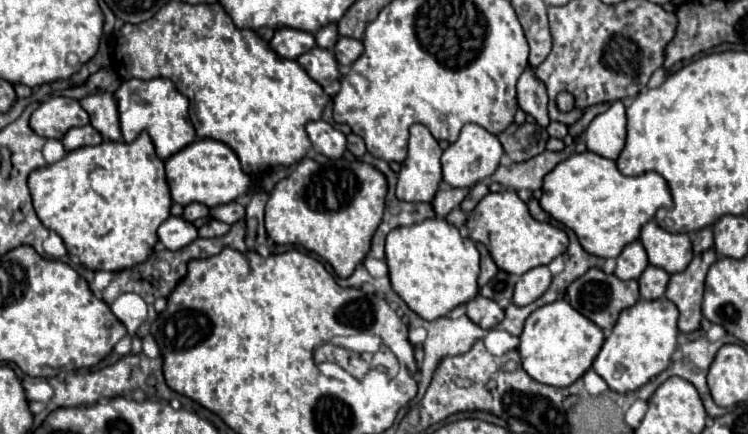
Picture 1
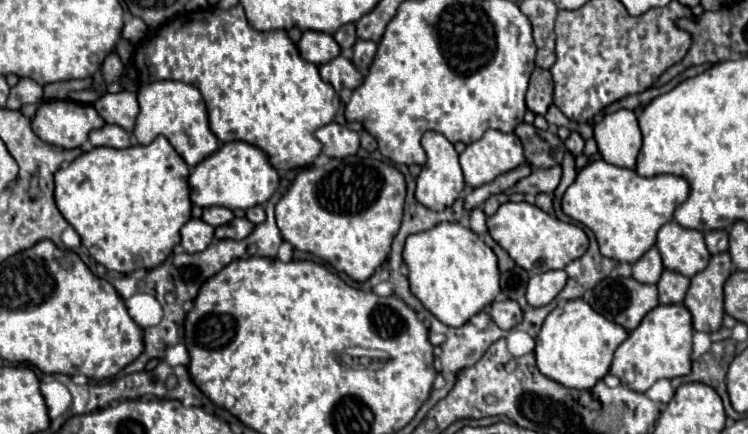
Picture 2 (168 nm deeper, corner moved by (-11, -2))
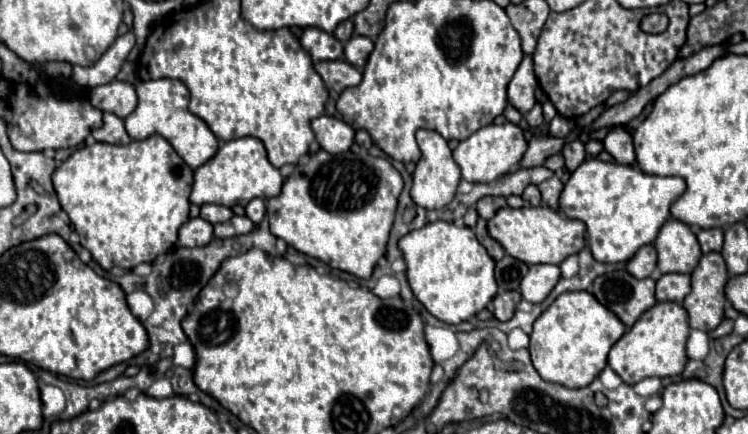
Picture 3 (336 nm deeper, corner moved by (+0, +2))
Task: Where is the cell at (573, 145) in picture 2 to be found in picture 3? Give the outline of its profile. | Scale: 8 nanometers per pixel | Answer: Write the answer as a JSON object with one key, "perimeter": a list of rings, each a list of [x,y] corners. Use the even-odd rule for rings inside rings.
{"perimeter":[[[575,140],[575,142],[567,142],[565,148],[563,148],[563,156],[565,156],[565,166],[569,172],[573,172],[585,158],[587,158],[587,152],[585,152],[585,146],[581,140]]]}

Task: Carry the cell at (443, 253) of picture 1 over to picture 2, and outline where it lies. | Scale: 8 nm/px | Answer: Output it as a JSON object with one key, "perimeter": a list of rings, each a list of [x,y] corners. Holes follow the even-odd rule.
{"perimeter":[[[440,222],[428,232],[410,234],[404,246],[410,292],[446,326],[460,326],[490,306],[500,292],[496,254],[458,222]]]}

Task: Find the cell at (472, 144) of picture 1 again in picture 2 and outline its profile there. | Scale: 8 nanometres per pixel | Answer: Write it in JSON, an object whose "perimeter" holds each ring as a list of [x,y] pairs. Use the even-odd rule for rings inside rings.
{"perimeter":[[[488,130],[480,140],[466,146],[460,154],[460,166],[468,186],[476,188],[492,182],[496,176],[524,164],[522,144],[514,134]]]}

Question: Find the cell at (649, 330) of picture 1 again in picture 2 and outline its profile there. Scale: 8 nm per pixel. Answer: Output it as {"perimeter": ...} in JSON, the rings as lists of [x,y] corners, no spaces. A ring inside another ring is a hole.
{"perimeter":[[[658,304],[650,310],[640,326],[614,352],[610,374],[636,392],[646,392],[658,378],[676,378],[690,372],[692,354],[692,316],[684,304]]]}

